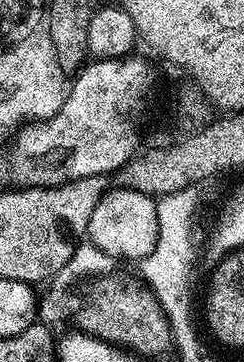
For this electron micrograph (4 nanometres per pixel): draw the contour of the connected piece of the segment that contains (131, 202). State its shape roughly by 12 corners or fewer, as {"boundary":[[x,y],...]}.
{"boundary":[[107,190],[86,228],[113,260],[141,262],[159,239],[147,193]]}

